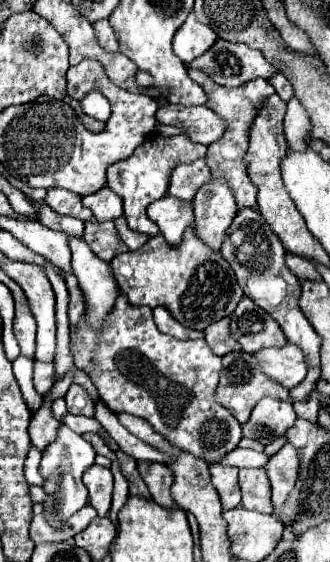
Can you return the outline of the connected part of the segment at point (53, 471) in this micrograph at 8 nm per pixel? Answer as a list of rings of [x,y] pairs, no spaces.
[[[60,424],[56,440],[46,446],[40,462],[40,474],[44,476],[44,492],[46,492],[46,500],[42,502],[42,506],[46,510],[44,518],[48,518],[48,524],[60,528],[74,512],[78,512],[88,504],[88,490],[82,484],[82,474],[86,468],[94,464],[94,458],[96,452],[92,450],[92,446],[80,434]]]

